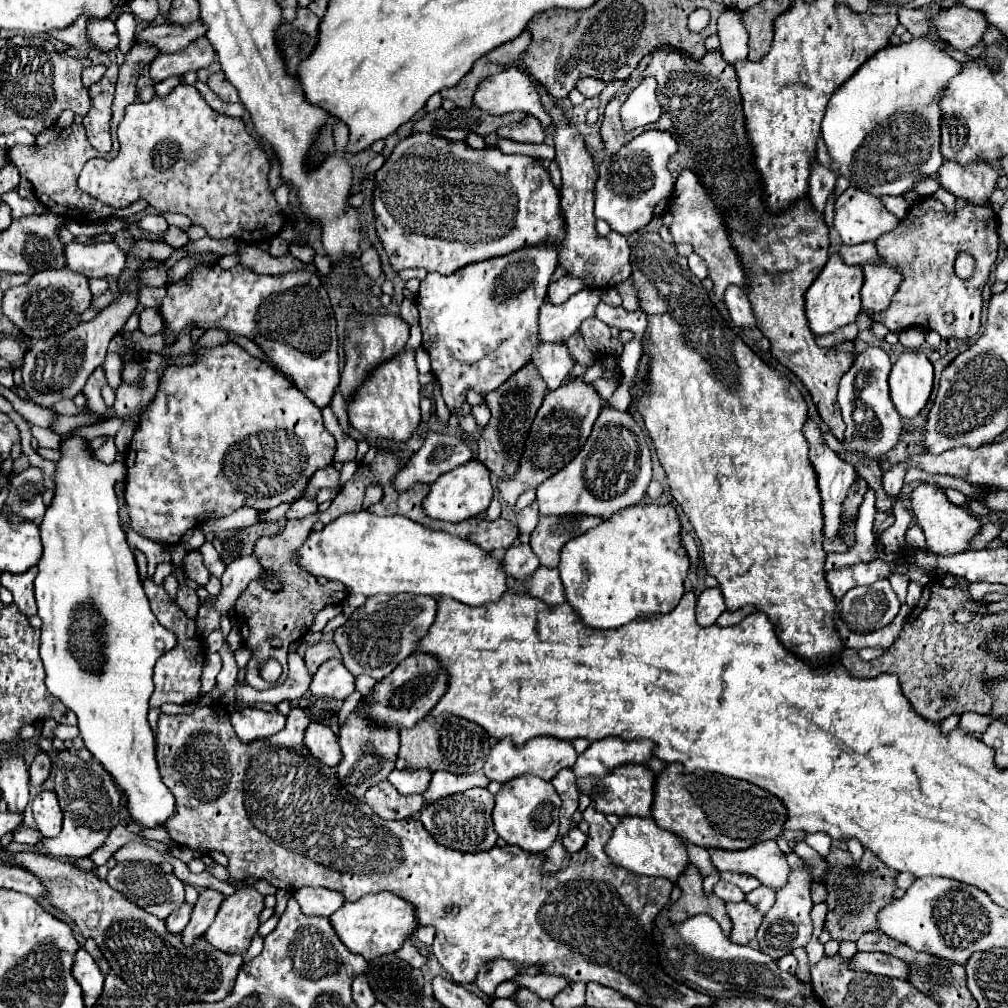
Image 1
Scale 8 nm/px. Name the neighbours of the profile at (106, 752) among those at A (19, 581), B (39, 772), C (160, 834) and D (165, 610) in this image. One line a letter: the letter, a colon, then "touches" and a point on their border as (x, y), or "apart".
A: touches (33, 590)
B: apart
C: touches (154, 828)
D: touches (164, 627)

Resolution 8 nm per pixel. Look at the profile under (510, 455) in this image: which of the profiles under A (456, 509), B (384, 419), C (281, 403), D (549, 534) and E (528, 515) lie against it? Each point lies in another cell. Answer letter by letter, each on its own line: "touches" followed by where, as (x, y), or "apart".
A: touches (484, 465)
B: apart
C: apart
D: apart
E: apart

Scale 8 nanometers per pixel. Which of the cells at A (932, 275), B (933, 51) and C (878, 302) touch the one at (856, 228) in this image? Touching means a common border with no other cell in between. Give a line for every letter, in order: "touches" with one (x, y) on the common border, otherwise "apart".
A: touches (888, 232)
B: touches (866, 190)
C: apart

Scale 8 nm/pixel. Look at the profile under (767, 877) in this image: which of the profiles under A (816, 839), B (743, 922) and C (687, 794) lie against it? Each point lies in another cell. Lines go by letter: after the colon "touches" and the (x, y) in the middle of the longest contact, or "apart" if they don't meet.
A: apart
B: apart
C: touches (742, 849)

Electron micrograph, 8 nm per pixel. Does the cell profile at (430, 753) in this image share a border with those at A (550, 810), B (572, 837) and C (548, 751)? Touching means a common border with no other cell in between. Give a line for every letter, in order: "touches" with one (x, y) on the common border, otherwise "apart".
A: apart
B: apart
C: touches (486, 758)

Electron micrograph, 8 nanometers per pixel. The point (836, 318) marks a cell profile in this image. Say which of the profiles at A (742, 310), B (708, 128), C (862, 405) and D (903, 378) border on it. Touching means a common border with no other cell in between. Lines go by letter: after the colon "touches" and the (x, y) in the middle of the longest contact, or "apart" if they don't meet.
A: apart
B: touches (806, 292)
C: apart
D: apart

